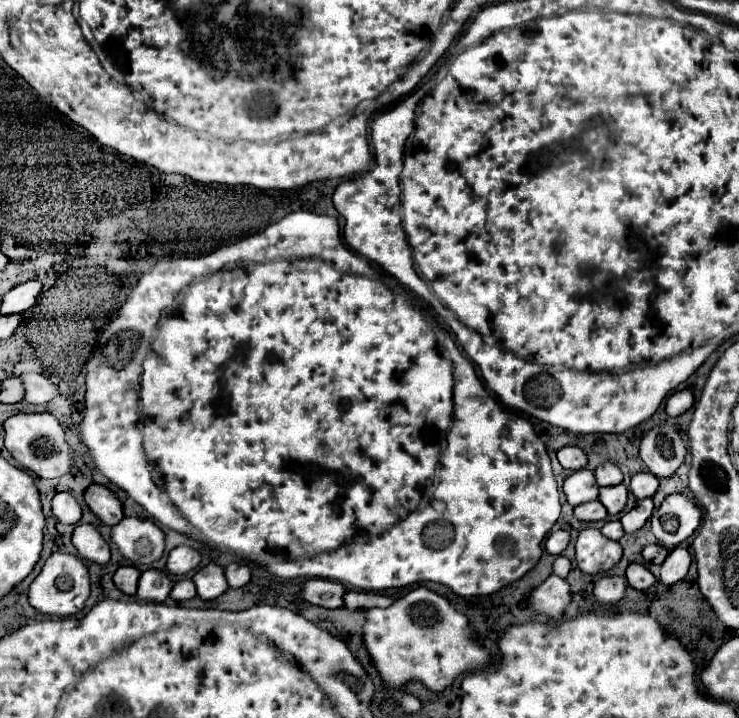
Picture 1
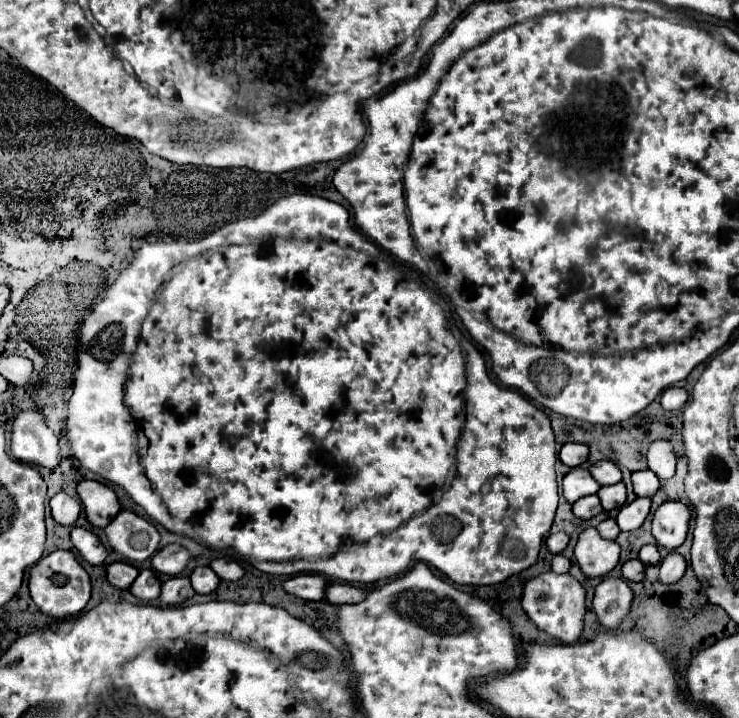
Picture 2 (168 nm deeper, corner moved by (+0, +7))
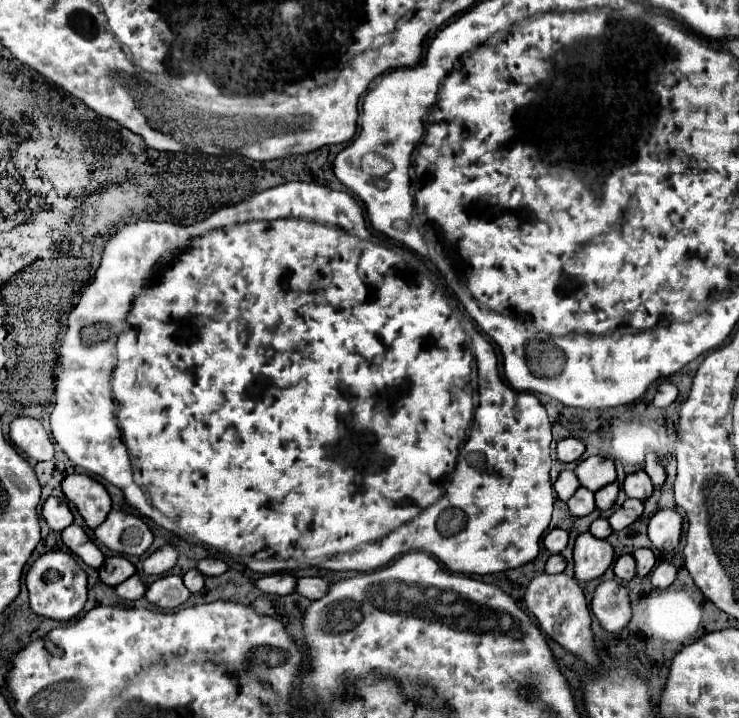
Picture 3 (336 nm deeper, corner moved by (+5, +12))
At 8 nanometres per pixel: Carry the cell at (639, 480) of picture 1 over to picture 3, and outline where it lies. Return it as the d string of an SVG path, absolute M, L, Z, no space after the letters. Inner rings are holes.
M638 470L634 474L628 474L624 480L624 492L628 498L638 498L638 500L646 500L652 494L652 482L650 476L644 470Z

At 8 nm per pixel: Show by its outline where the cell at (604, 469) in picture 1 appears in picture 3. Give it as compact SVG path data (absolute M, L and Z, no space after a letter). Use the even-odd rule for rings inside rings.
M590 456L590 458L582 460L574 472L576 472L580 484L592 492L596 492L602 486L616 480L614 462L610 458L602 458L602 456Z

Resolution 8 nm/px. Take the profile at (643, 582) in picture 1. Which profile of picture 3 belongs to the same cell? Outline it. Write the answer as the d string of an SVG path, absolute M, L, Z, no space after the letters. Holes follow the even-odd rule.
M620 556L614 564L614 574L618 580L632 580L636 576L636 560L634 556Z

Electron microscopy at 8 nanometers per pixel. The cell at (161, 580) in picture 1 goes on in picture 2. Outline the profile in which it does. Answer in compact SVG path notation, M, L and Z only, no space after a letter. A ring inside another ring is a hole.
M141 569L141 573L137 575L137 579L129 587L129 591L141 601L155 601L161 593L161 581L157 579L157 575L151 569Z

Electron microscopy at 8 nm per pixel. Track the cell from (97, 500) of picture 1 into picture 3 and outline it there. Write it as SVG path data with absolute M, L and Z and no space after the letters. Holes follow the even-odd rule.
M70 474L62 482L66 498L76 506L88 528L100 526L110 512L110 494L106 488L86 474Z

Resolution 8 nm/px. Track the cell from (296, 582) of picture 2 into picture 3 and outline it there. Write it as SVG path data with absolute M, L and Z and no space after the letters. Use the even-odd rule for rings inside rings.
M270 574L270 576L264 576L256 582L256 586L266 592L266 594L278 594L278 596L286 596L286 594L292 594L294 592L294 584L296 584L296 578L292 574Z

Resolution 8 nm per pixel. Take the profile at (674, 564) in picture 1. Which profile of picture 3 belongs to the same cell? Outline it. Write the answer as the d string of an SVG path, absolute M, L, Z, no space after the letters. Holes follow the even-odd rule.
M662 560L654 568L654 572L650 574L650 580L652 580L652 584L656 588L668 588L674 582L674 578L676 578L676 566L672 562L668 562L668 560Z

